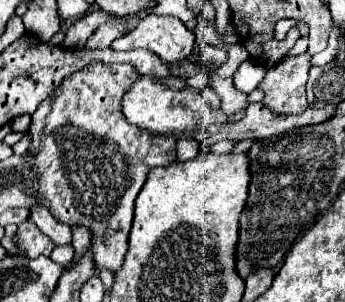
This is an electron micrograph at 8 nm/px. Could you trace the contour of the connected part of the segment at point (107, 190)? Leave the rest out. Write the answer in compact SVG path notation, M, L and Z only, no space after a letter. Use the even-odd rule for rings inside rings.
M92 63L78 73L66 77L50 97L46 97L32 113L28 135L32 137L26 161L32 161L36 179L26 185L30 197L40 199L38 205L46 207L56 221L68 227L86 225L92 237L94 261L100 267L116 273L128 249L128 233L134 217L134 199L140 193L146 175L154 167L166 167L176 161L176 139L152 135L146 129L130 125L122 113L122 97L138 79L138 71L130 63Z

